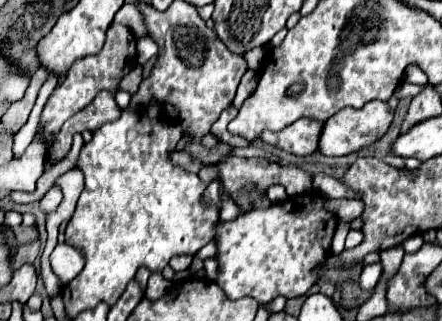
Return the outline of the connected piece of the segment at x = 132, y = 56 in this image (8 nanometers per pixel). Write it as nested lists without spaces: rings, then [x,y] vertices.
[[[110,25],[110,29],[106,31],[104,49],[98,55],[90,55],[86,59],[76,61],[74,67],[70,67],[66,81],[60,87],[56,87],[54,93],[48,97],[48,103],[44,105],[44,111],[40,115],[40,125],[38,125],[38,133],[42,137],[44,147],[52,147],[64,121],[70,119],[80,109],[84,109],[86,105],[90,105],[100,91],[116,93],[120,81],[124,79],[126,73],[132,71],[134,65],[136,65],[136,37],[134,37],[134,33],[124,25]]]

